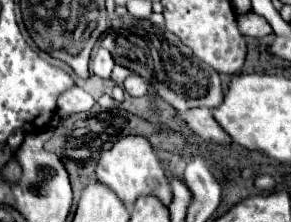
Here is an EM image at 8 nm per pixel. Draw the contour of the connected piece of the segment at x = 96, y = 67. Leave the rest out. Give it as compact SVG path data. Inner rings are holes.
M98 49L92 57L92 73L102 77L102 79L108 79L110 73L112 73L112 67L114 67L114 59L112 55L106 51L106 49Z

